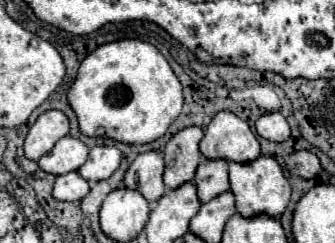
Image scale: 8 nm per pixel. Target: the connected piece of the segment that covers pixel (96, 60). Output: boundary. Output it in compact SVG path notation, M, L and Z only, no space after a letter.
M120 39L90 53L68 91L80 131L88 137L108 137L120 143L150 143L162 137L182 111L182 85L164 55L150 43Z

